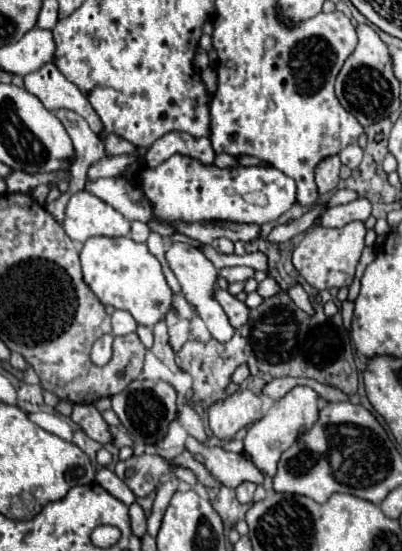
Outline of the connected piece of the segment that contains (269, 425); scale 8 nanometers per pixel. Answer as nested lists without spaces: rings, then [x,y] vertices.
[[[296,387],[290,393],[286,393],[280,401],[276,401],[256,425],[248,427],[248,433],[244,437],[244,451],[250,455],[250,461],[264,473],[274,477],[276,465],[282,457],[282,453],[306,431],[316,423],[318,417],[318,395],[308,387]]]

